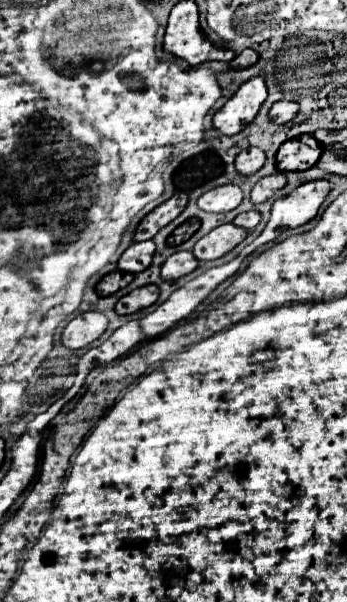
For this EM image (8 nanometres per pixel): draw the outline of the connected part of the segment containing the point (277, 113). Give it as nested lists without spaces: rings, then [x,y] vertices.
[[[288,100],[274,102],[272,108],[270,108],[270,120],[276,122],[276,124],[286,124],[286,122],[290,122],[296,114],[298,114],[298,104],[296,104],[296,102],[288,102]]]

